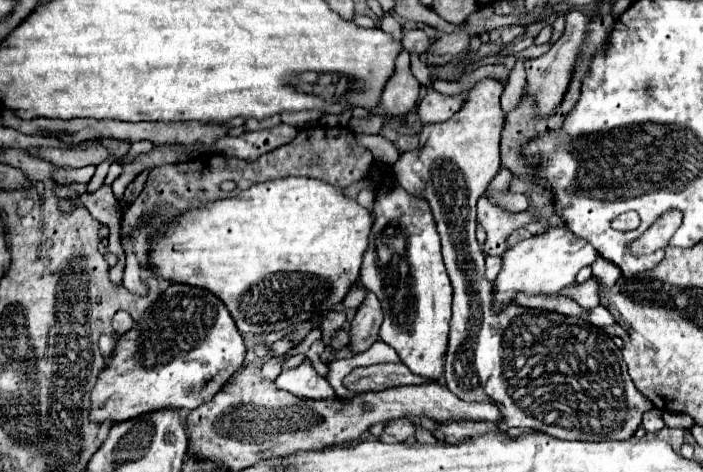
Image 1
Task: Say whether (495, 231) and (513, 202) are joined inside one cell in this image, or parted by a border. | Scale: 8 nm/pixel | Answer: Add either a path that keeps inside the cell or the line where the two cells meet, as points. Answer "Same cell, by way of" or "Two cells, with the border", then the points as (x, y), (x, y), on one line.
Two cells, with the border (484, 195), (494, 205), (510, 213), (525, 212), (527, 210), (533, 211)

